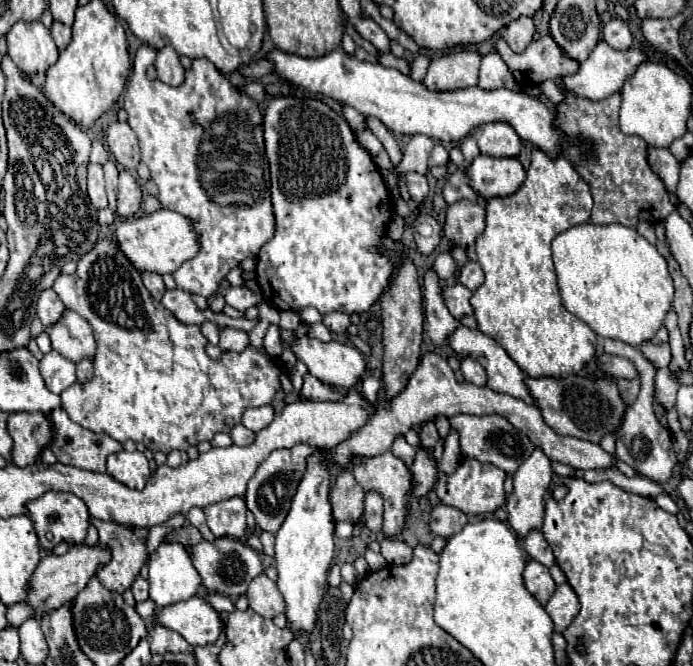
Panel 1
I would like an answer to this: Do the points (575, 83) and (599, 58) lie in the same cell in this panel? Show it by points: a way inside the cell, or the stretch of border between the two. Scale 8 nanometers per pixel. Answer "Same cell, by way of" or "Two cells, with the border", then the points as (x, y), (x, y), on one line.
Same cell, by way of (591, 74)

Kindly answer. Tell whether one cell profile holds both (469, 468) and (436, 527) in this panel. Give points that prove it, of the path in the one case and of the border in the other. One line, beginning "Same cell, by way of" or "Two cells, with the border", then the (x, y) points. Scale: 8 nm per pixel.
Two cells, with the border (441, 503), (446, 504), (447, 506), (452, 506), (453, 508), (457, 508), (457, 510), (461, 510), (461, 512), (464, 512), (468, 517), (472, 519)

